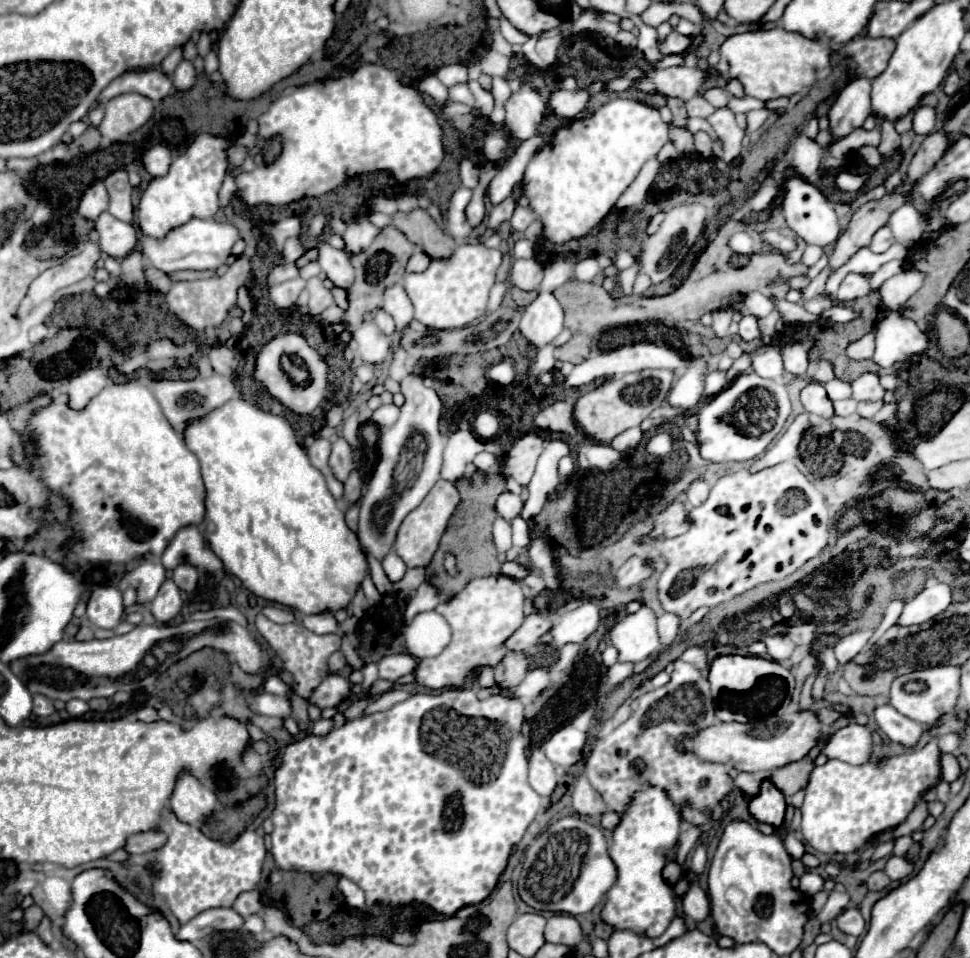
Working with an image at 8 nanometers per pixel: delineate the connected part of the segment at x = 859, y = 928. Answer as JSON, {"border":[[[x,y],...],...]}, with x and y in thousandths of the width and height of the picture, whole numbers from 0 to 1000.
{"border":[[[881,948],[869,950],[869,952],[861,958],[861,962],[863,962],[863,969],[865,969],[867,973],[877,975],[877,977],[886,977],[886,975],[892,971],[892,960],[888,958],[886,950],[881,950]]]}

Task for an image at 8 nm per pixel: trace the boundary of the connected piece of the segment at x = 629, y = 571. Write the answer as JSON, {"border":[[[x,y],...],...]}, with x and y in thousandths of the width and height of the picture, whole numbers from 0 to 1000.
{"border":[[[653,580],[634,597],[634,612],[636,614],[657,612],[661,605],[669,603],[669,599],[671,599],[671,589],[667,585]]]}

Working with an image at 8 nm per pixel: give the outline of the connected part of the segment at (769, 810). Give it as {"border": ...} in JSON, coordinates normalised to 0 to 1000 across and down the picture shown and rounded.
{"border":[[[787,814],[782,829],[776,831],[772,837],[772,848],[782,858],[797,860],[799,864],[803,864],[807,860],[809,843],[811,843],[809,831],[799,823],[799,818],[795,818],[795,814]]]}

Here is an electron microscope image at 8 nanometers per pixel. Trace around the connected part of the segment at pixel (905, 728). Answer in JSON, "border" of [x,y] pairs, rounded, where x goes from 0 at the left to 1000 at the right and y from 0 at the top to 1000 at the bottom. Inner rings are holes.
{"border":[[[919,735],[904,737],[900,743],[900,749],[904,754],[904,760],[912,764],[921,775],[927,775],[933,779],[943,779],[947,775],[949,756],[927,745]]]}

